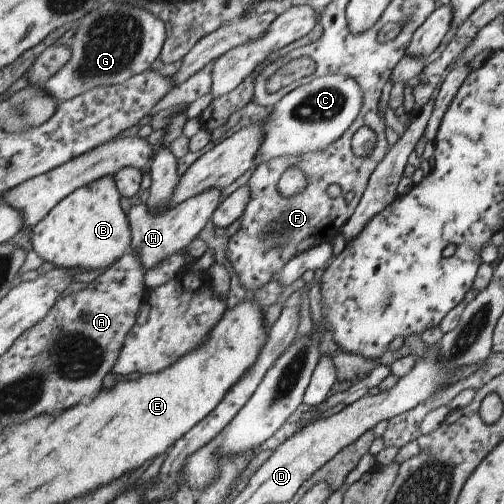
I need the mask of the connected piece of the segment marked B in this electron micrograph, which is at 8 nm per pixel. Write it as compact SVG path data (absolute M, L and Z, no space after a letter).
M112 176L78 188L58 202L48 215L32 227L32 247L43 261L66 272L91 272L110 268L130 252L132 234L128 218L121 208L121 195Z

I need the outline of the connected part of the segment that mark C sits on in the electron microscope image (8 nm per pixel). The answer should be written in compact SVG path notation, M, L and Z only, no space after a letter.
M328 74L307 79L306 83L286 94L265 119L264 140L256 154L256 166L282 156L300 156L324 150L339 140L356 120L364 104L364 94L354 78Z

